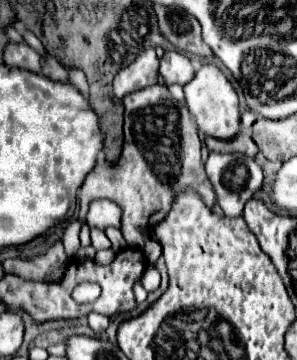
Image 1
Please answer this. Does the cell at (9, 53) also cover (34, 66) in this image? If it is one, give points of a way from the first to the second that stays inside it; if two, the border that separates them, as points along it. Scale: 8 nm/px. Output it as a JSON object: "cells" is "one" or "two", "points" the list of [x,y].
{"cells":"one","points":[[20,62]]}

